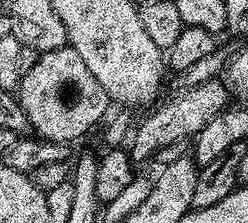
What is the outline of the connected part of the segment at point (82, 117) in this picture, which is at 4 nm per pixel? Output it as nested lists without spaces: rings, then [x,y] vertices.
[[[65,47],[39,54],[35,60],[25,68],[18,86],[19,103],[26,111],[35,136],[45,141],[73,143],[86,136],[100,120],[105,120],[104,112],[110,108],[108,96],[102,91],[102,83],[90,75],[78,51]]]

